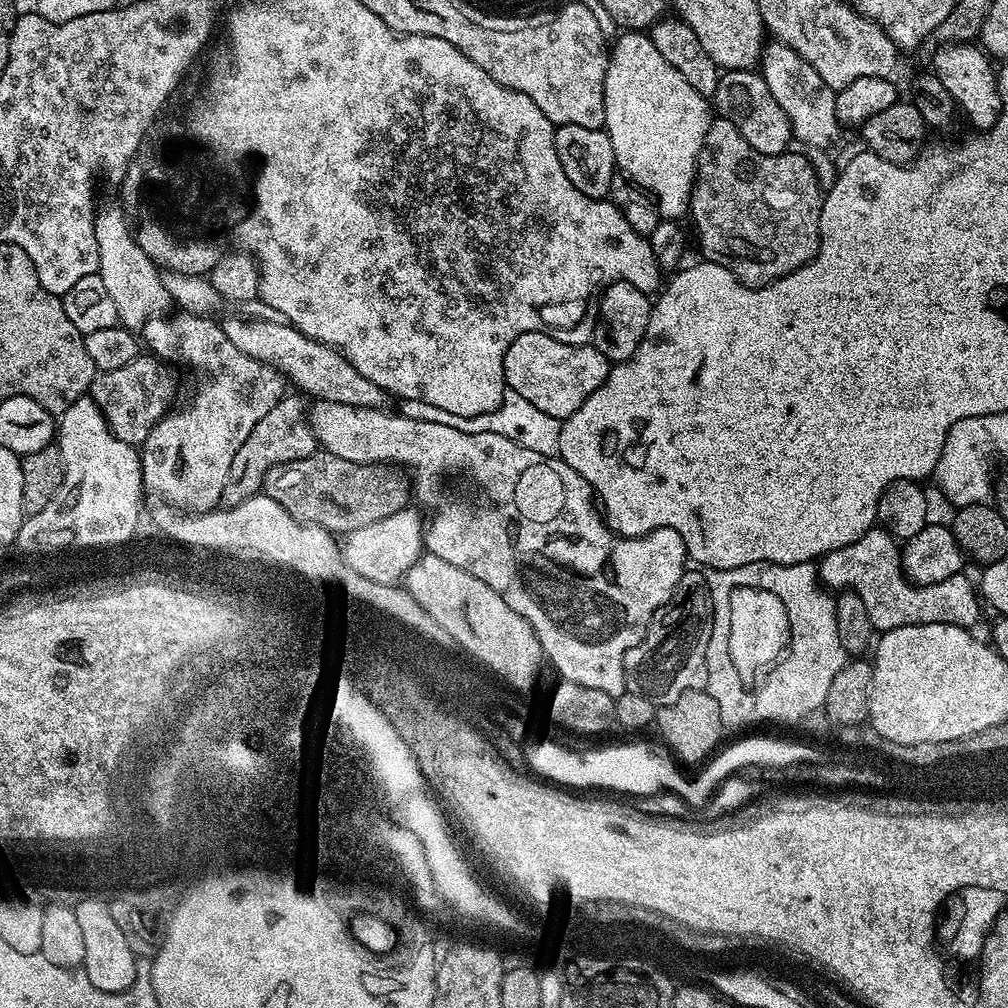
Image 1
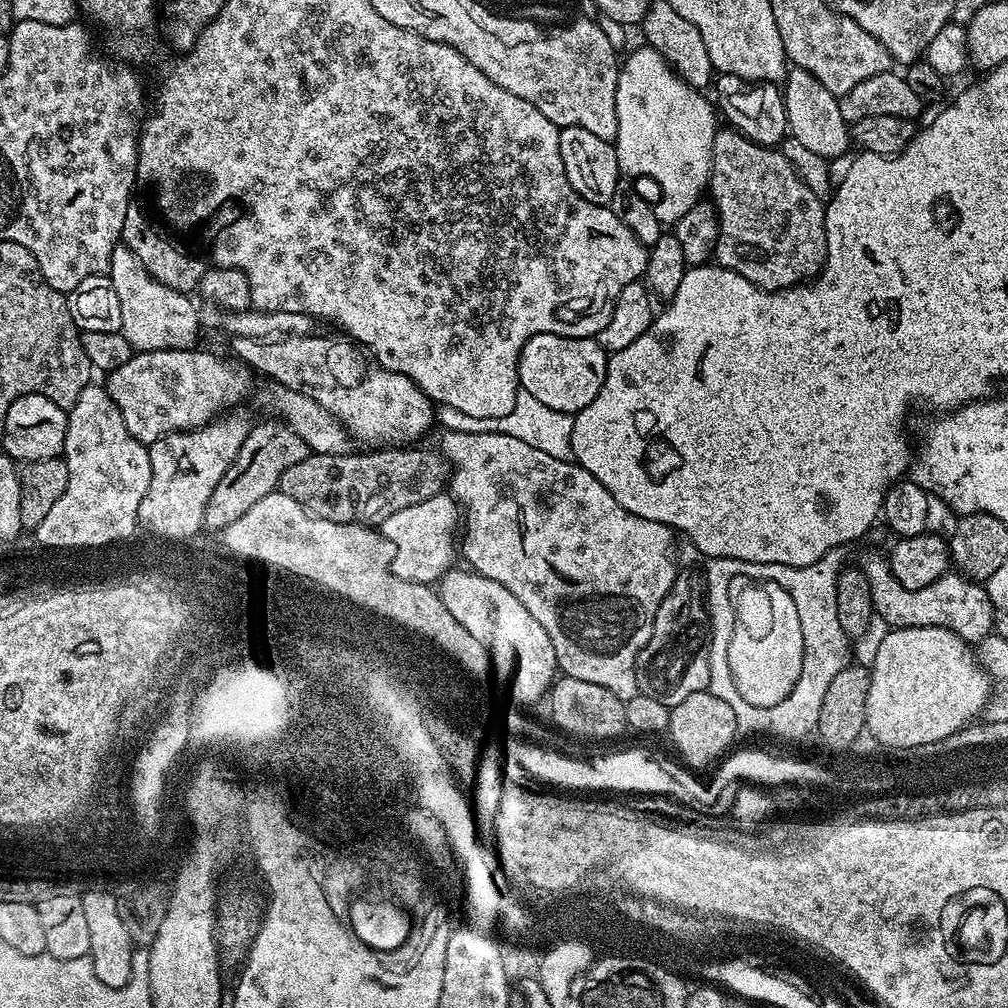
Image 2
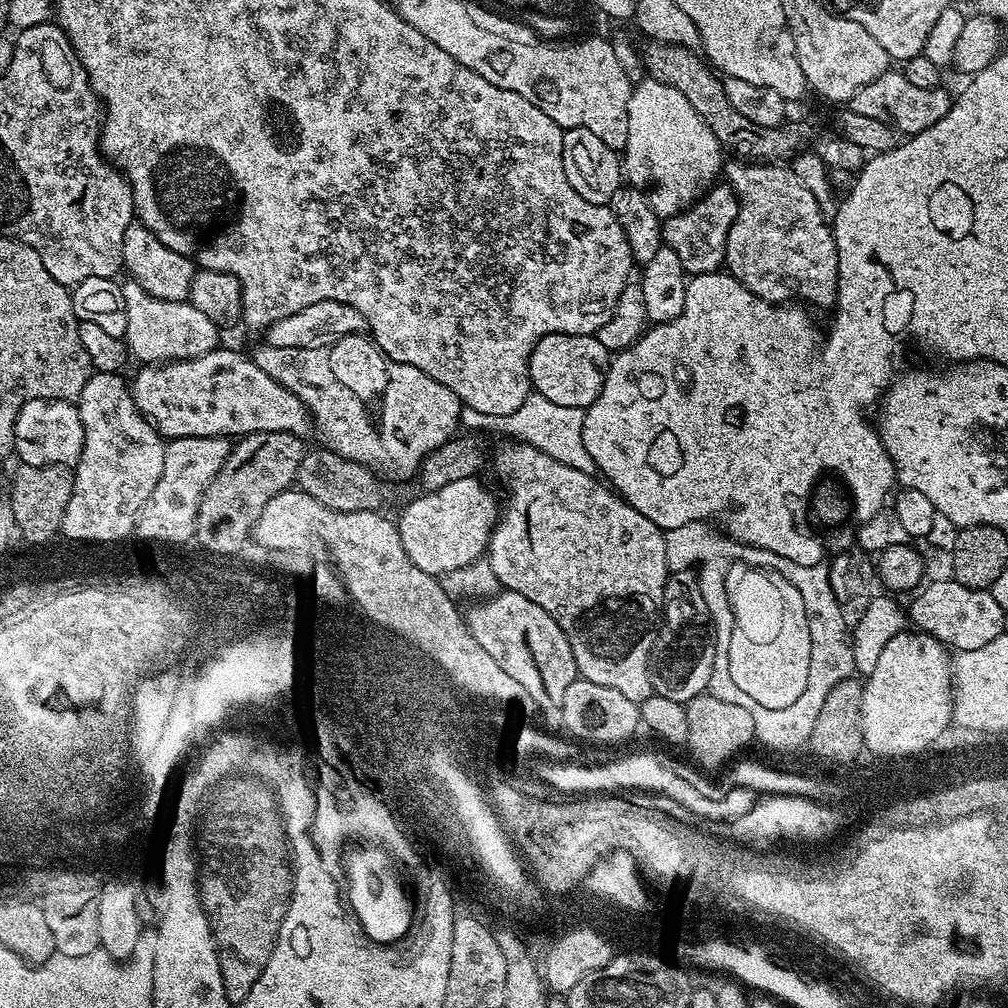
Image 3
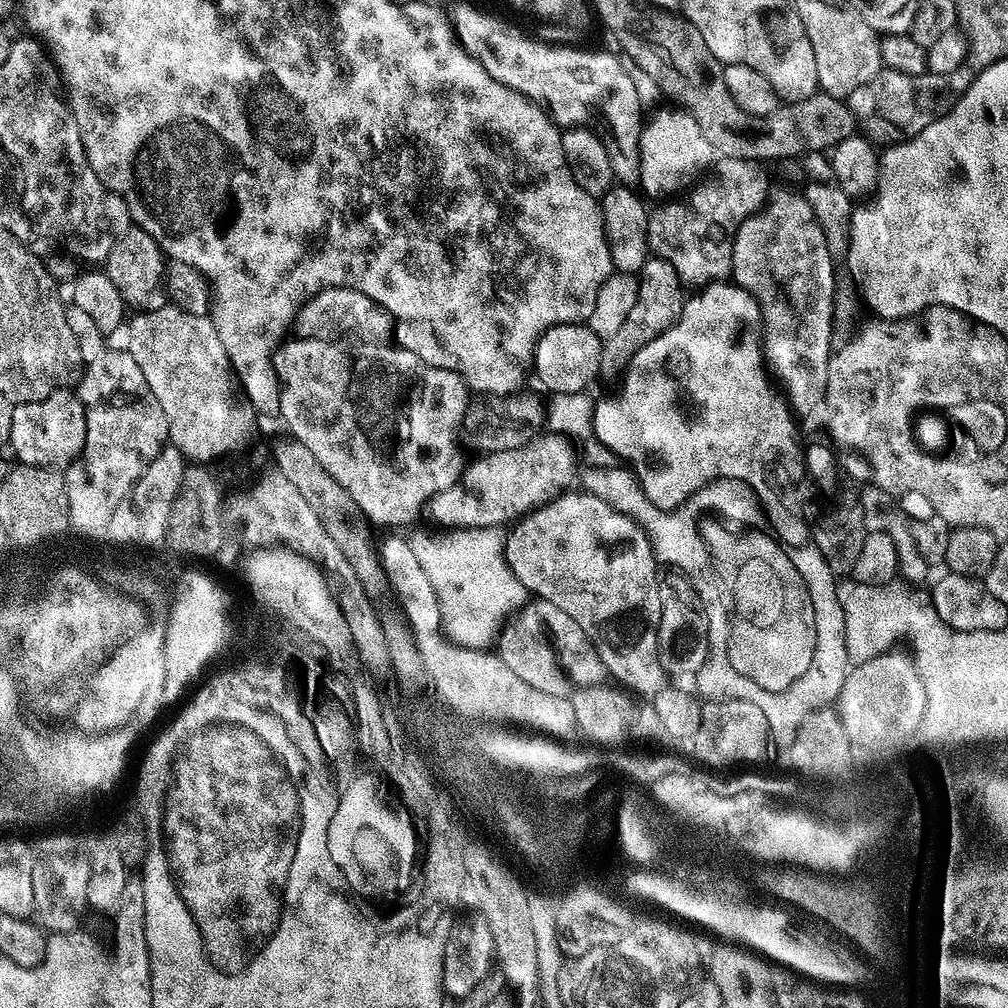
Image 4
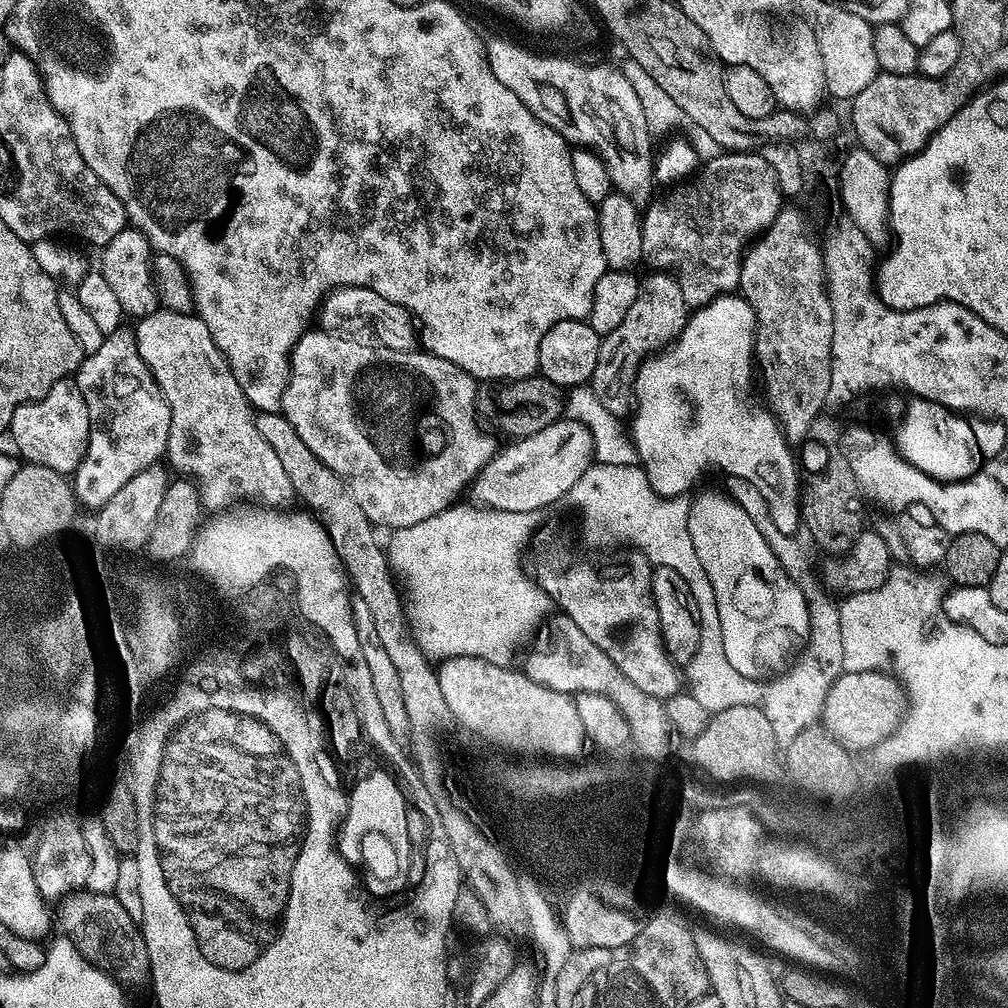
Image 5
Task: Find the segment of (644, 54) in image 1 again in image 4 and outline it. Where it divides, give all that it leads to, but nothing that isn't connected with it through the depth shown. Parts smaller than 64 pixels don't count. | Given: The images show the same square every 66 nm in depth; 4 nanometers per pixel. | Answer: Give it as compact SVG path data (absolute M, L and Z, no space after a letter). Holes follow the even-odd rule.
M668 108L654 113L649 120L647 117L646 123L640 130L638 184L645 197L675 197L681 190L687 189L709 167L710 149L696 119L686 111Z

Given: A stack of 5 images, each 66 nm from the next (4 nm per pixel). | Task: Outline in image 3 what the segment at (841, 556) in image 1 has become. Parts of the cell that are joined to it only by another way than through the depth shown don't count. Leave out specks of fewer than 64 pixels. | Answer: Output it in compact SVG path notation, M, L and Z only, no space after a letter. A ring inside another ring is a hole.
M945 578L933 584L925 583L915 593L912 605L906 608L906 616L917 629L928 633L941 644L956 652L978 650L986 642L994 642L1003 633L1003 618L1006 613L994 602L991 591L982 588L967 588L958 581Z

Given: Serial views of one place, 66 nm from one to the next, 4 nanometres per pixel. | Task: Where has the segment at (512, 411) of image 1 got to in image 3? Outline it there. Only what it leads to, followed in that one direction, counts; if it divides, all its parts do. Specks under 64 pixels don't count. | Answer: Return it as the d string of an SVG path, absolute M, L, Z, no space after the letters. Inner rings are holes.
M530 394L522 402L522 406L518 406L518 410L514 410L514 414L493 416L490 424L493 424L498 431L512 436L508 438L513 441L534 446L538 450L542 450L542 454L550 454L550 458L554 458L566 466L574 466L574 470L595 473L596 463L590 458L590 454L586 454L586 446L582 442L584 414L585 409L558 406L554 402L550 402L550 398Z

